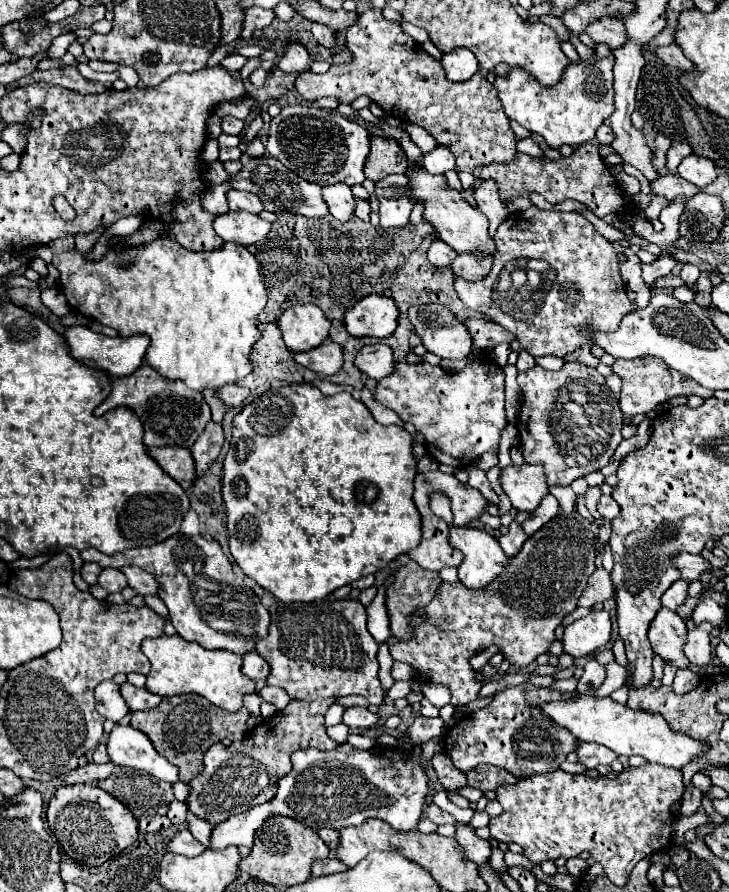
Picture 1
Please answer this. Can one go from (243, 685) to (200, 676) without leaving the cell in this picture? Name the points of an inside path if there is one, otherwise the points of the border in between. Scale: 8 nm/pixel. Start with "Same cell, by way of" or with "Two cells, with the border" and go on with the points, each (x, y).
Same cell, by way of (221, 671)

